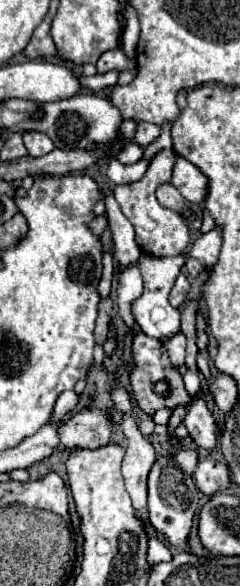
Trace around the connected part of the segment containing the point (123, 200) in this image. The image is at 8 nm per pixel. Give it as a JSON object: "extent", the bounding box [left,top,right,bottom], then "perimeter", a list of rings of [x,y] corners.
{"extent":[113,150,191,256],"perimeter":[[[159,150],[145,176],[139,180],[139,182],[133,182],[129,186],[117,186],[113,192],[115,192],[115,198],[121,206],[121,212],[125,214],[125,218],[133,224],[135,228],[135,240],[139,244],[139,248],[143,252],[149,252],[149,254],[155,254],[155,256],[177,256],[181,254],[187,244],[191,242],[189,238],[189,228],[185,226],[185,222],[181,220],[181,216],[169,208],[163,208],[157,198],[155,198],[155,190],[157,186],[165,184],[165,182],[171,182],[171,172],[173,172],[173,166],[175,166],[175,152],[173,150]]]}

